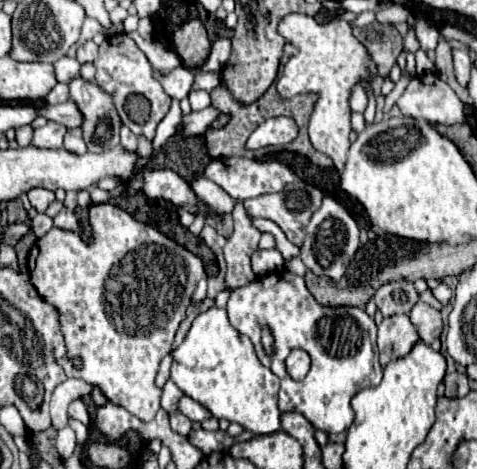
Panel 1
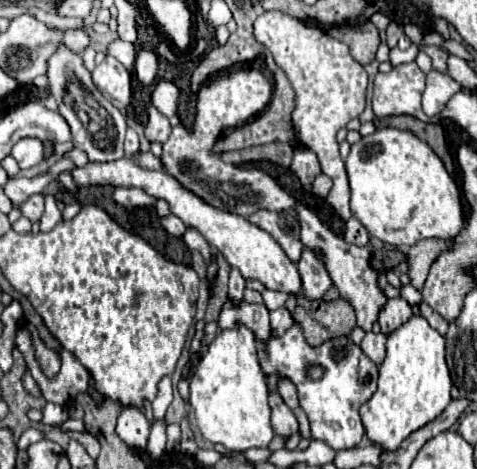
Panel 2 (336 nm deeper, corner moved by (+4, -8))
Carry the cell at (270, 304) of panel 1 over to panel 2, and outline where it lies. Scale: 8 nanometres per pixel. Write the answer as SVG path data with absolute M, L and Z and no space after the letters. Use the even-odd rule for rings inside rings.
M294 324L284 336L258 342L258 358L268 376L270 390L276 388L278 376L290 378L296 384L300 406L310 420L314 440L322 440L334 450L354 448L362 440L364 426L358 410L377 390L378 367L346 336L326 340L322 346L312 348L304 342L302 328Z

